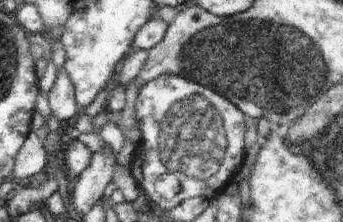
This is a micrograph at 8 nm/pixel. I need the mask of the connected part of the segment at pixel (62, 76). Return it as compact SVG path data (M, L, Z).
M61 67L57 70L53 87L48 92L48 105L55 118L69 120L78 114L74 86L68 72Z

